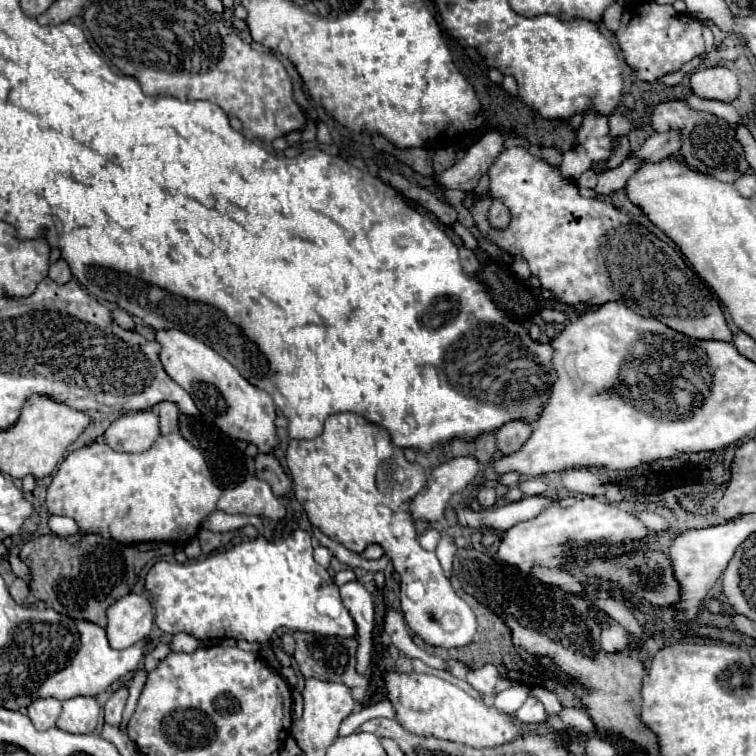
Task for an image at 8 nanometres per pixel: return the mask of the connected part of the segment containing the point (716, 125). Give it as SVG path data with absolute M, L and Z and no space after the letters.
M671 98L651 106L651 126L655 132L669 132L679 130L681 134L681 148L673 156L681 158L691 170L699 174L709 174L719 182L735 182L749 170L749 162L745 160L743 146L735 138L735 130L723 120L709 112L693 110L681 102L681 98Z

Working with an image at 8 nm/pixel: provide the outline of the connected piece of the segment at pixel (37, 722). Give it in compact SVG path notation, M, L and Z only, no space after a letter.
M37 698L29 706L29 718L37 730L47 730L55 726L61 714L61 702L55 698Z

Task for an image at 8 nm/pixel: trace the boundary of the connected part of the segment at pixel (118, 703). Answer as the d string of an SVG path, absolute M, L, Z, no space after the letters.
M119 688L119 690L107 700L107 704L103 706L103 716L105 716L105 722L107 722L107 724L111 724L111 726L119 726L119 724L121 724L121 714L123 714L127 696L129 696L129 690L127 690L127 688Z

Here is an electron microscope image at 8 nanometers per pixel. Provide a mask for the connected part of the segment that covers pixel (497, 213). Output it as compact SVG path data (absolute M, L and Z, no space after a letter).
M494 200L488 212L488 220L493 228L503 230L507 228L511 220L509 210L499 200Z

